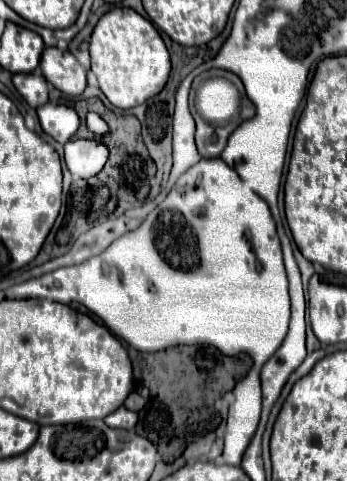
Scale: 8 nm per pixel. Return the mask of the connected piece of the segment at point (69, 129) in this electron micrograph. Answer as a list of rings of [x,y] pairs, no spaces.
[[[46,103],[40,109],[36,109],[36,113],[38,113],[44,133],[62,145],[68,143],[72,139],[72,135],[78,131],[80,119],[72,107]]]

